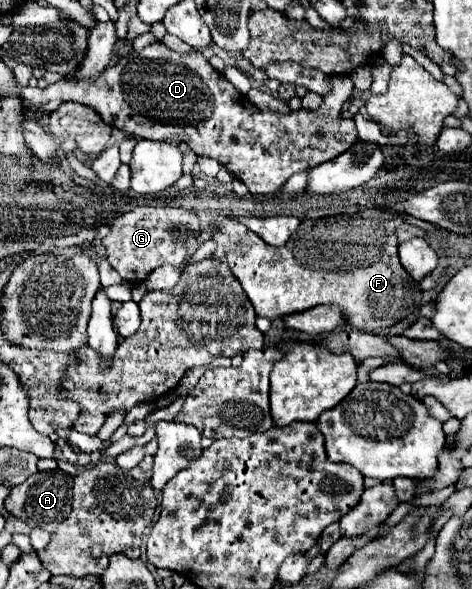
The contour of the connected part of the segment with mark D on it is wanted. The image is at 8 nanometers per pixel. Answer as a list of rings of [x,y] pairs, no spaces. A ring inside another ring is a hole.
[[[155,42],[141,52],[131,52],[129,56],[117,60],[111,68],[105,68],[97,80],[59,80],[57,84],[51,84],[47,88],[17,88],[17,96],[21,98],[21,104],[25,104],[25,116],[27,118],[39,118],[39,114],[51,114],[57,110],[63,102],[81,102],[85,106],[95,108],[101,118],[111,124],[113,128],[119,128],[127,136],[133,138],[147,138],[147,140],[163,140],[171,144],[185,142],[197,156],[207,156],[219,160],[235,178],[239,178],[251,194],[271,194],[277,192],[289,176],[295,172],[303,172],[307,168],[313,168],[315,164],[323,164],[327,160],[333,160],[341,152],[347,152],[357,140],[357,128],[355,122],[339,118],[341,104],[349,100],[353,90],[353,82],[349,76],[333,76],[333,90],[323,96],[323,106],[319,110],[295,110],[289,114],[277,114],[277,112],[263,112],[255,108],[247,96],[237,92],[225,76],[221,76],[201,52],[191,54],[177,54],[169,50],[163,42]]]

